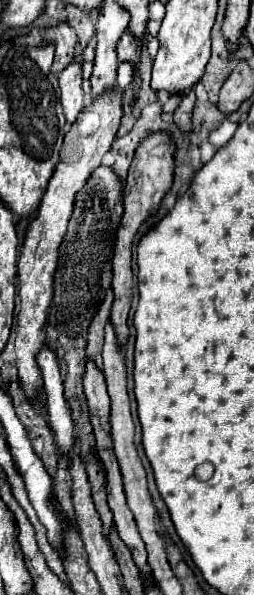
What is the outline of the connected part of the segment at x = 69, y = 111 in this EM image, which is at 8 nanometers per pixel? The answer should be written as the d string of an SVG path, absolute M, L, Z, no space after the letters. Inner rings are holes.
M70 62L62 74L58 74L60 82L60 100L64 108L64 116L68 122L74 122L78 112L84 108L84 92L82 92L82 62Z

